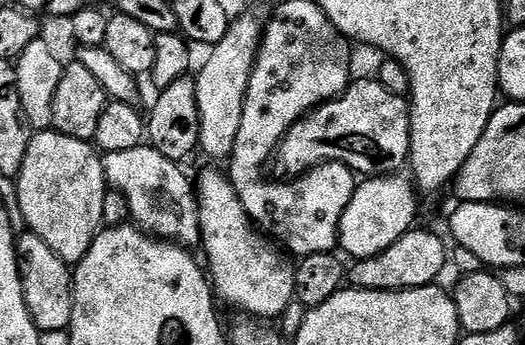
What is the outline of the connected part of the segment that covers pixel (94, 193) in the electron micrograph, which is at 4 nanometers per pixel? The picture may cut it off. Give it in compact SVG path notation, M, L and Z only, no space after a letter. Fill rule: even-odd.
M39 131L29 143L29 151L17 178L19 184L19 213L28 230L45 239L49 248L72 267L85 259L85 251L93 243L103 225L103 208L105 195L109 192L107 177L103 174L103 163L100 154L88 142L81 139L69 139L54 131Z

